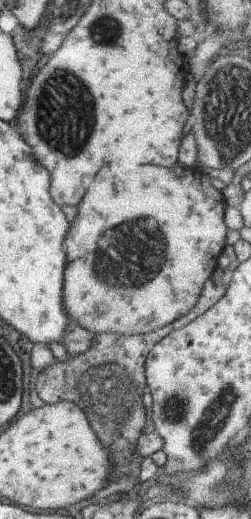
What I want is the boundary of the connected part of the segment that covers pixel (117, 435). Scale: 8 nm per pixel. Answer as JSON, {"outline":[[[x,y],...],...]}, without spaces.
{"outline":[[[209,278],[203,283],[203,288],[193,308],[171,324],[138,335],[96,333],[93,344],[85,353],[70,356],[65,362],[59,362],[54,358],[55,363],[51,363],[49,367],[43,367],[42,371],[38,372],[34,384],[39,400],[44,402],[71,401],[71,404],[76,404],[87,416],[88,424],[98,442],[112,453],[112,471],[106,478],[103,492],[111,493],[111,496],[119,496],[119,492],[131,492],[131,484],[135,484],[135,472],[139,472],[139,464],[143,458],[134,455],[133,441],[141,434],[140,429],[143,428],[144,416],[147,416],[147,408],[141,403],[143,388],[146,385],[144,383],[144,362],[147,354],[168,332],[189,324],[194,318],[201,316],[203,312],[211,308],[211,305],[215,304],[220,296],[223,296],[223,291],[222,285],[214,284]]]}

